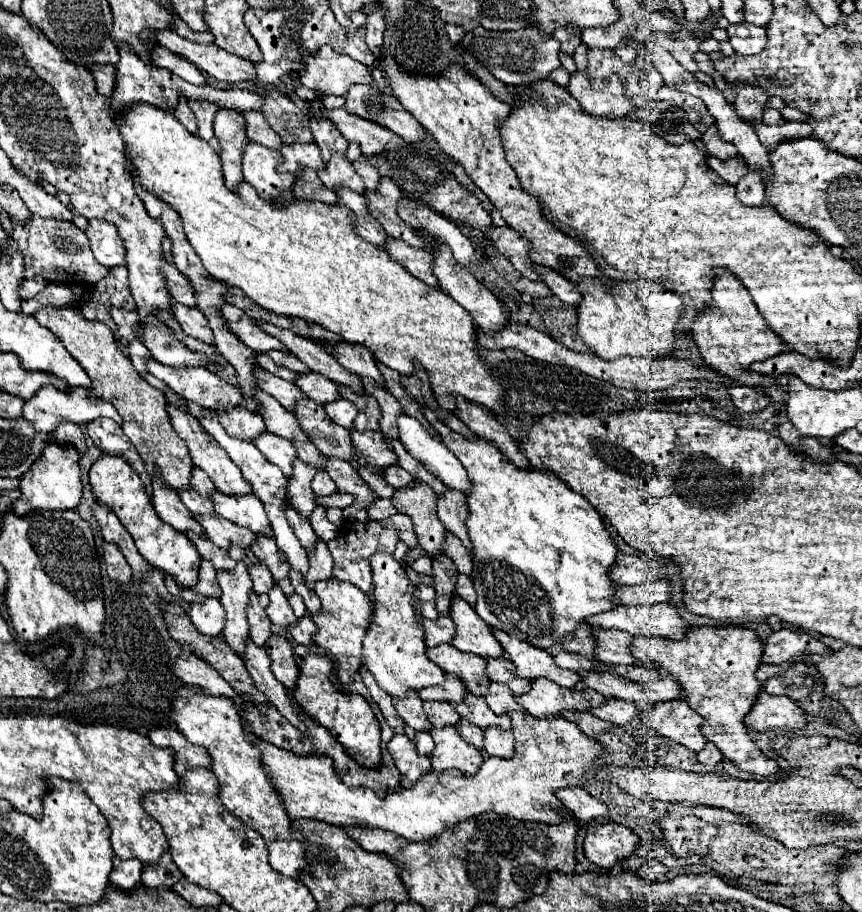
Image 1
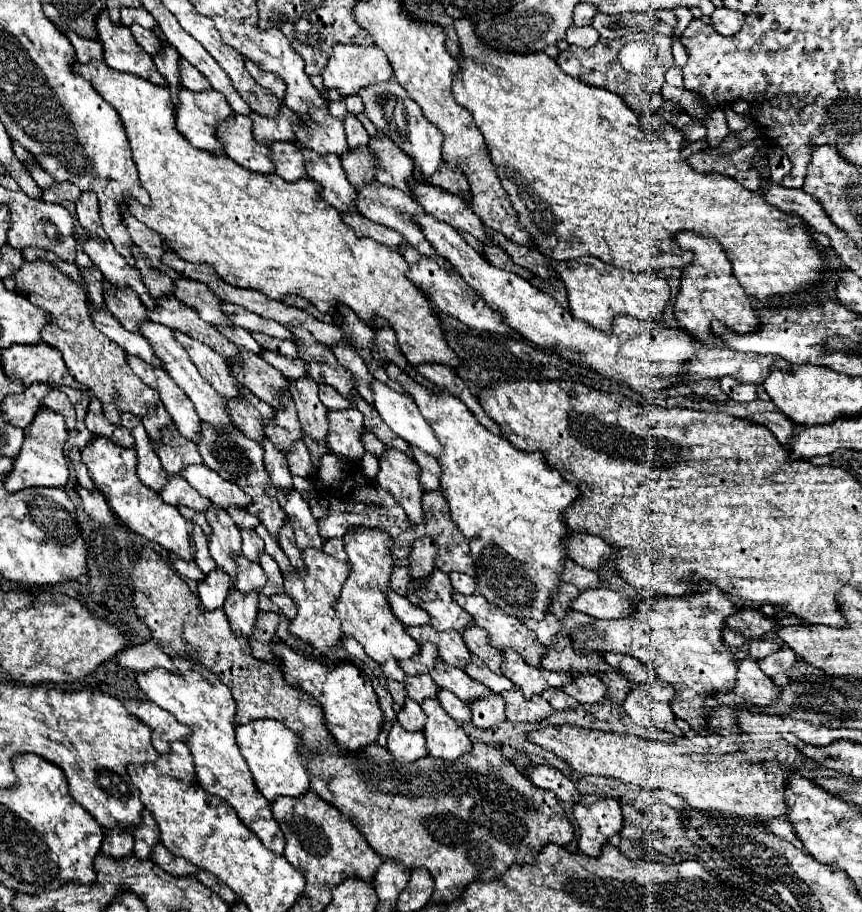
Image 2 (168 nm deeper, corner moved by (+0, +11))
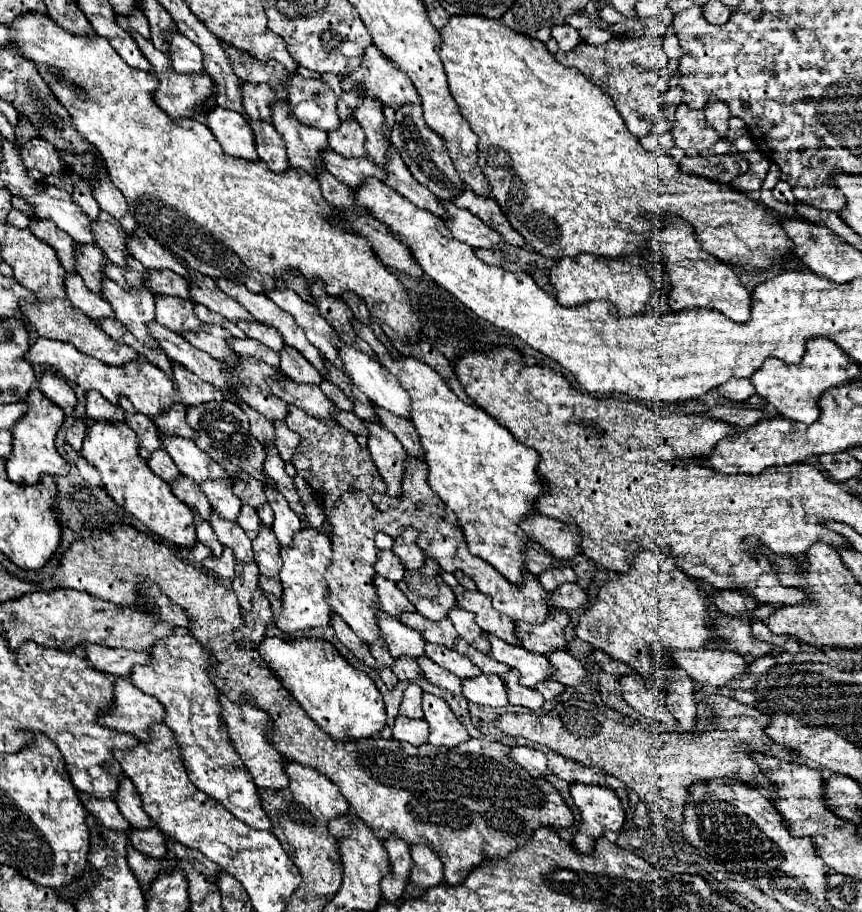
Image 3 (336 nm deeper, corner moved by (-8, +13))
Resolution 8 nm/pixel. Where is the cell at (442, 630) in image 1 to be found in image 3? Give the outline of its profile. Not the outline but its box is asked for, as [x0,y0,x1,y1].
[372,575,416,617]

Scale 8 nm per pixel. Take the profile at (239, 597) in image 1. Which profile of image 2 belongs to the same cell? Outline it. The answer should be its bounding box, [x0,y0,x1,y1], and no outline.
[206,507,240,591]

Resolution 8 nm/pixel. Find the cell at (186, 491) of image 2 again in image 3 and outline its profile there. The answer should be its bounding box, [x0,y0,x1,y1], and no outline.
[148,449,180,483]

